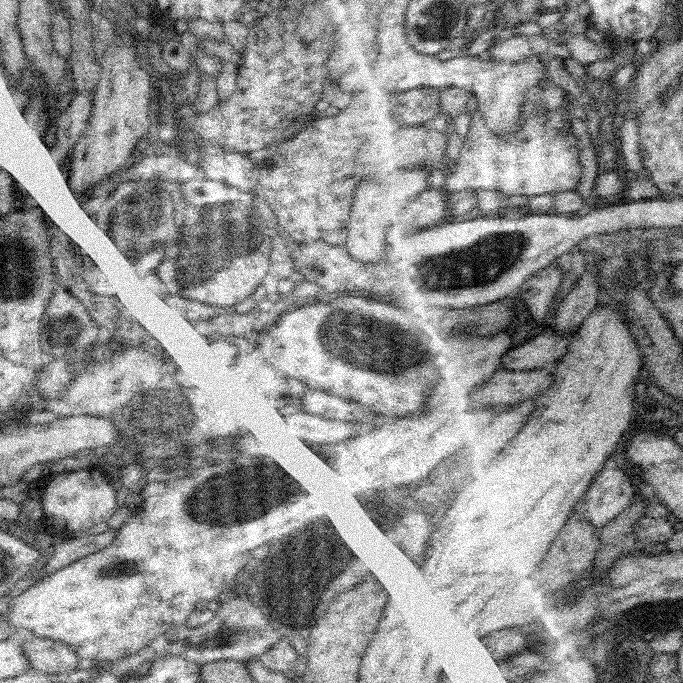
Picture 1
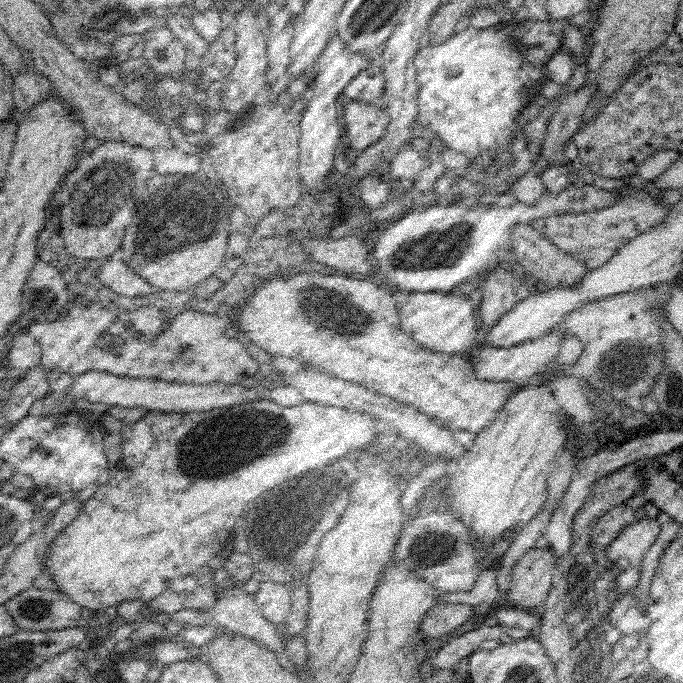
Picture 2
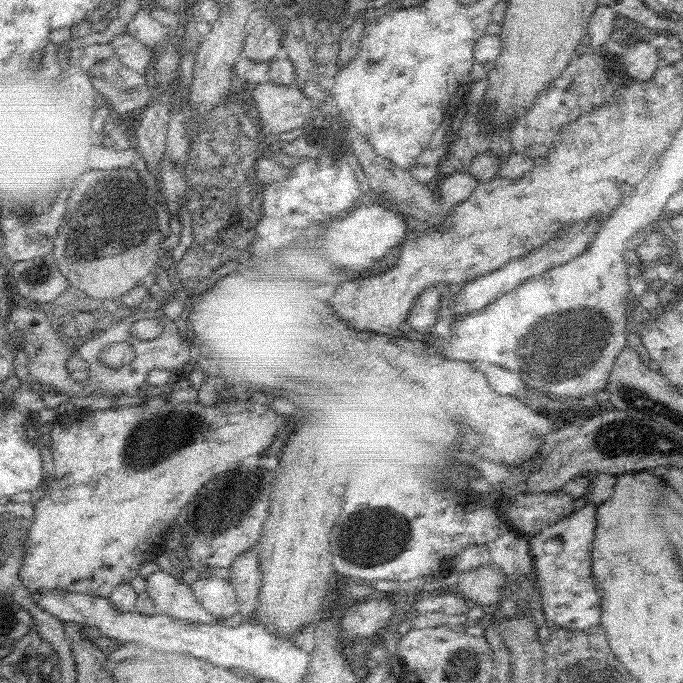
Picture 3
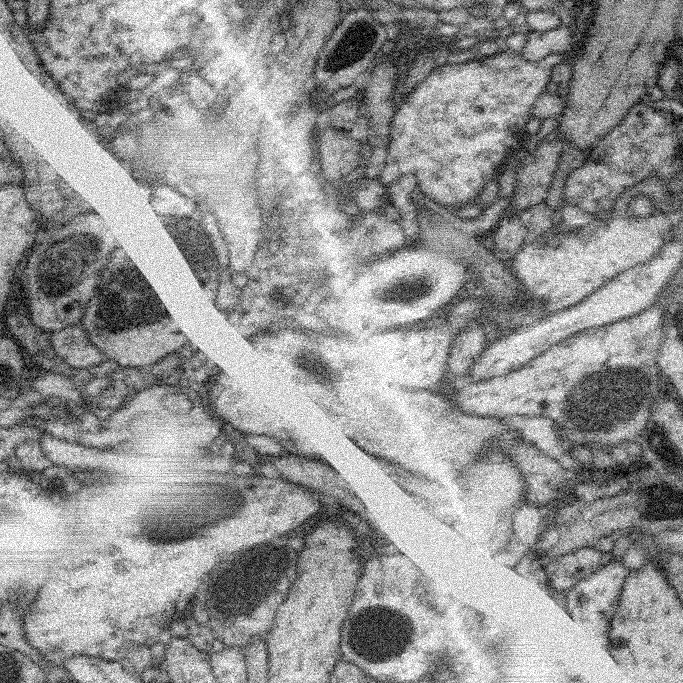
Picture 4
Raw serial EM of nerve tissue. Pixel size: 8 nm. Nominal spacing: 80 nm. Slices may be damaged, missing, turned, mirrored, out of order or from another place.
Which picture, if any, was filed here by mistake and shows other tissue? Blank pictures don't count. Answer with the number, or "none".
none

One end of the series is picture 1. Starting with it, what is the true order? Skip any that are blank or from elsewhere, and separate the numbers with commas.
1, 2, 4, 3

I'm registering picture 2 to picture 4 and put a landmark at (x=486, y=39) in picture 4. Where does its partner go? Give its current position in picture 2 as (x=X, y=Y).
(x=503, y=0)

